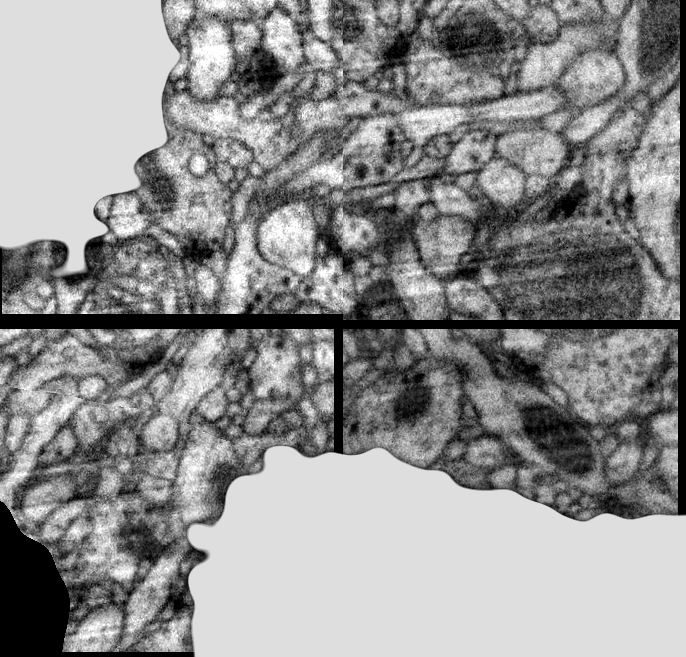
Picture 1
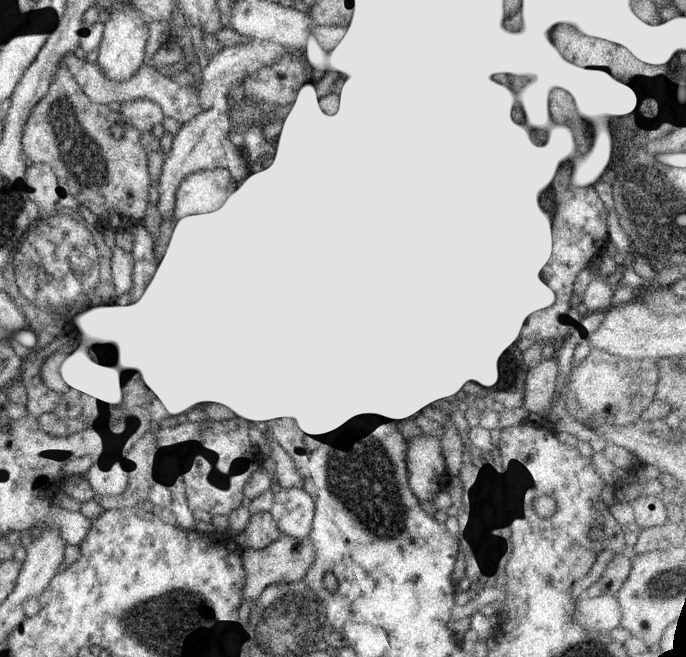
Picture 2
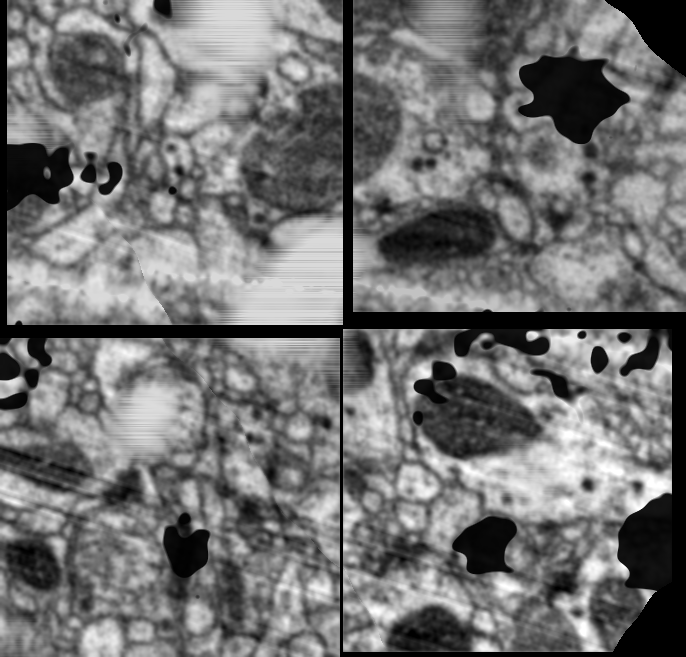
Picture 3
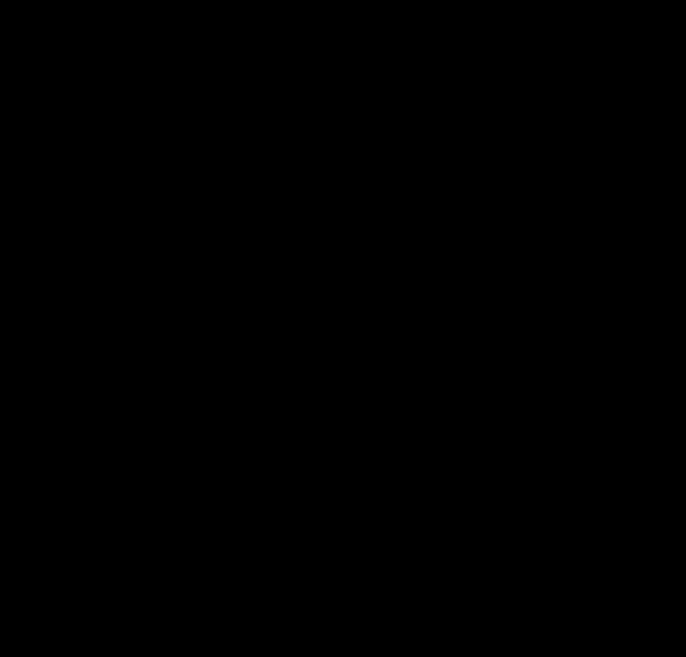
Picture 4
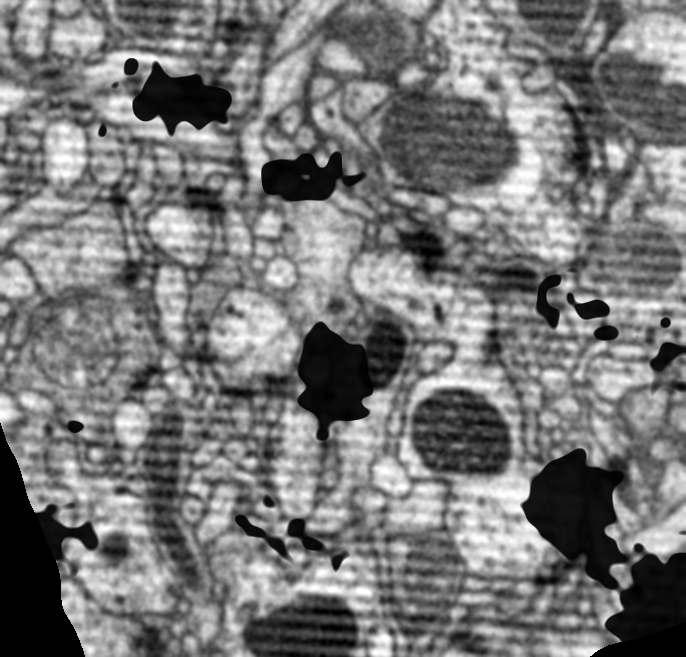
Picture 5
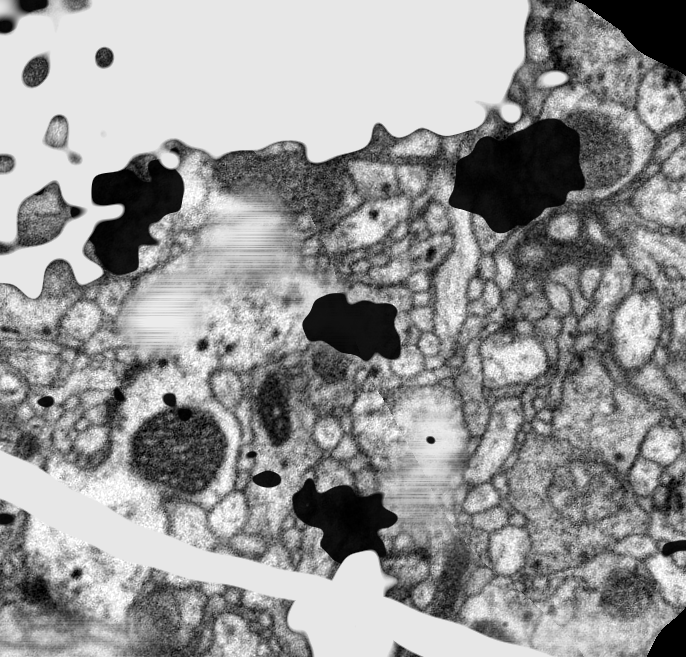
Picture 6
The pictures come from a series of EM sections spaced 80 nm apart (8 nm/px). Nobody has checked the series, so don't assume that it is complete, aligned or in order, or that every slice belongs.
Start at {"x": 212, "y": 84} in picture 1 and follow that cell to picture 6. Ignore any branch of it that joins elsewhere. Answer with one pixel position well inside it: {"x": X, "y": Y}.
{"x": 635, "y": 327}

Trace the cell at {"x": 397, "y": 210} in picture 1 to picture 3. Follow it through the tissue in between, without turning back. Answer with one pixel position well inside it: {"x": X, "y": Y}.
{"x": 161, "y": 205}

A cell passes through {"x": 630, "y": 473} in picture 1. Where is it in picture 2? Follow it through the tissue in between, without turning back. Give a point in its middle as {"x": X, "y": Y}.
{"x": 540, "y": 383}

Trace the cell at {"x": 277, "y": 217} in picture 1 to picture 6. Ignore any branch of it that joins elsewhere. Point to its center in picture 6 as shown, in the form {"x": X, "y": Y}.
{"x": 507, "y": 358}

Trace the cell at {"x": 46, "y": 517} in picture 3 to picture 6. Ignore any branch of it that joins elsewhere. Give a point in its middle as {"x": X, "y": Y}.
{"x": 662, "y": 445}

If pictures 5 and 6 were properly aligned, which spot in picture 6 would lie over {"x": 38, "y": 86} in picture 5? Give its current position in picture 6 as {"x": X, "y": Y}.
{"x": 684, "y": 256}

